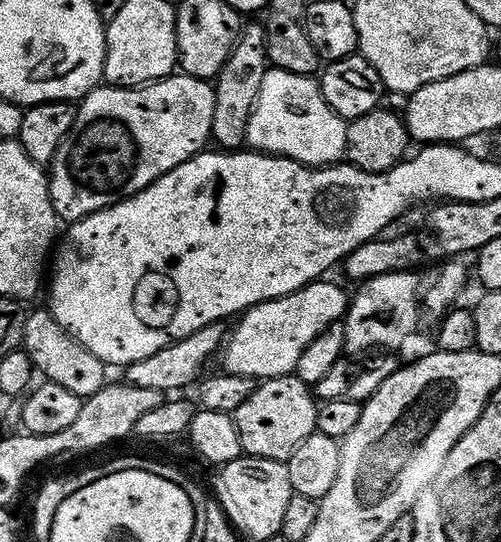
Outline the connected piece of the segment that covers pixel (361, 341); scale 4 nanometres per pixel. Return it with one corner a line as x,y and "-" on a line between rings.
409,269
406,271
391,271
390,273
386,273
385,275
379,275
378,277
370,277
369,279
363,280
359,284
360,287
355,292
354,290
351,292
349,301
348,301
348,309
344,312
344,318
342,320
344,324
344,349
345,352
349,356
352,357
364,357
367,356
369,353
376,353
379,352
381,349
396,349
392,347
396,347
399,345
400,342
403,341
407,335
412,335
415,333
416,330
420,327
420,279
416,276
417,272
415,270

